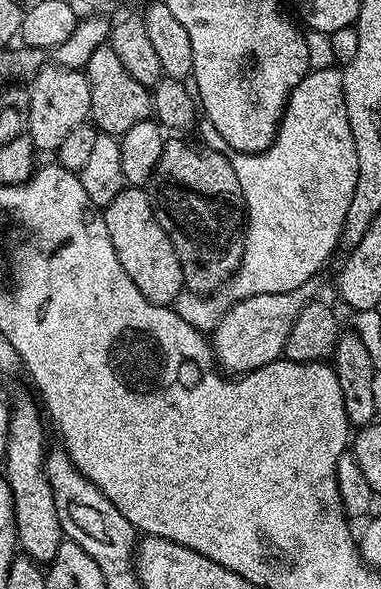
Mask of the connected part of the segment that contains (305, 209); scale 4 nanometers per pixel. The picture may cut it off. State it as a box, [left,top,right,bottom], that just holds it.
[181,67,357,333]

